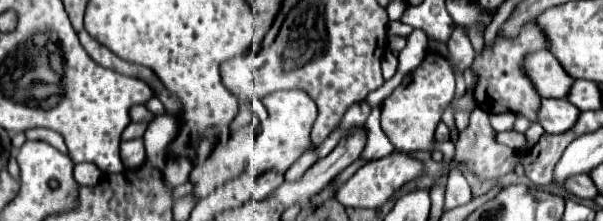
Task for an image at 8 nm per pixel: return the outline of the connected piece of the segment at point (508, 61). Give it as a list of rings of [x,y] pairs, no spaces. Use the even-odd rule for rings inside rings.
[[[537,19],[525,23],[515,39],[505,39],[505,35],[497,33],[489,47],[483,47],[479,53],[475,53],[475,59],[471,63],[471,71],[475,75],[473,99],[477,101],[477,105],[483,111],[493,115],[515,113],[527,119],[537,119],[541,95],[537,93],[527,73],[523,71],[523,59],[529,53],[543,51],[543,49],[549,49],[549,41],[545,39],[545,31],[537,25]]]

